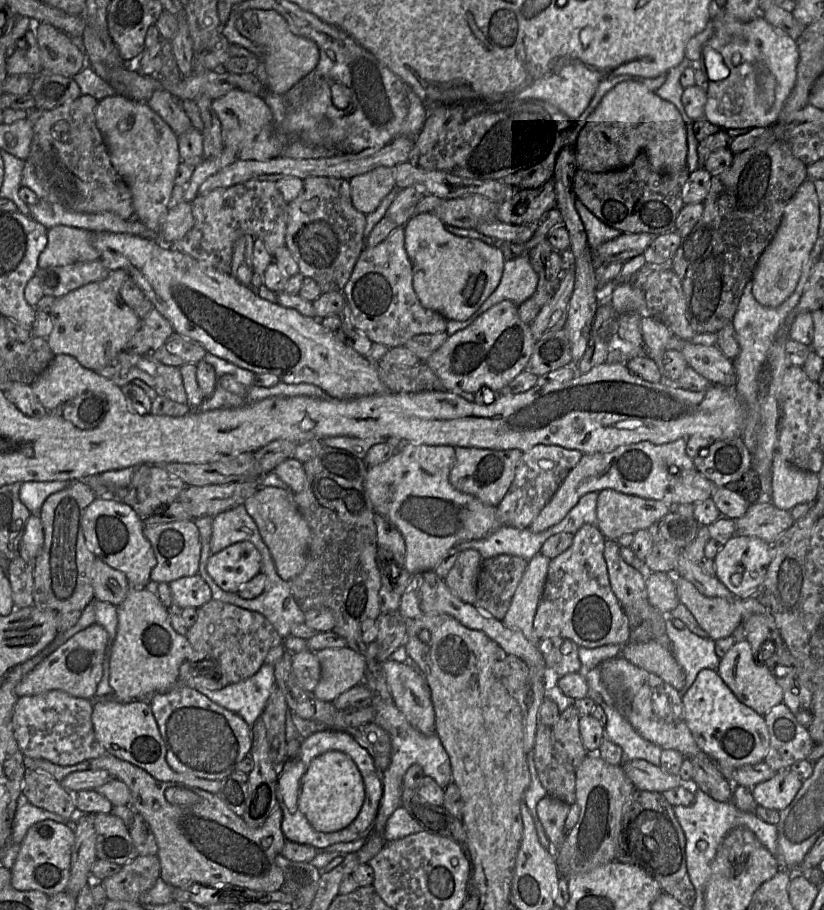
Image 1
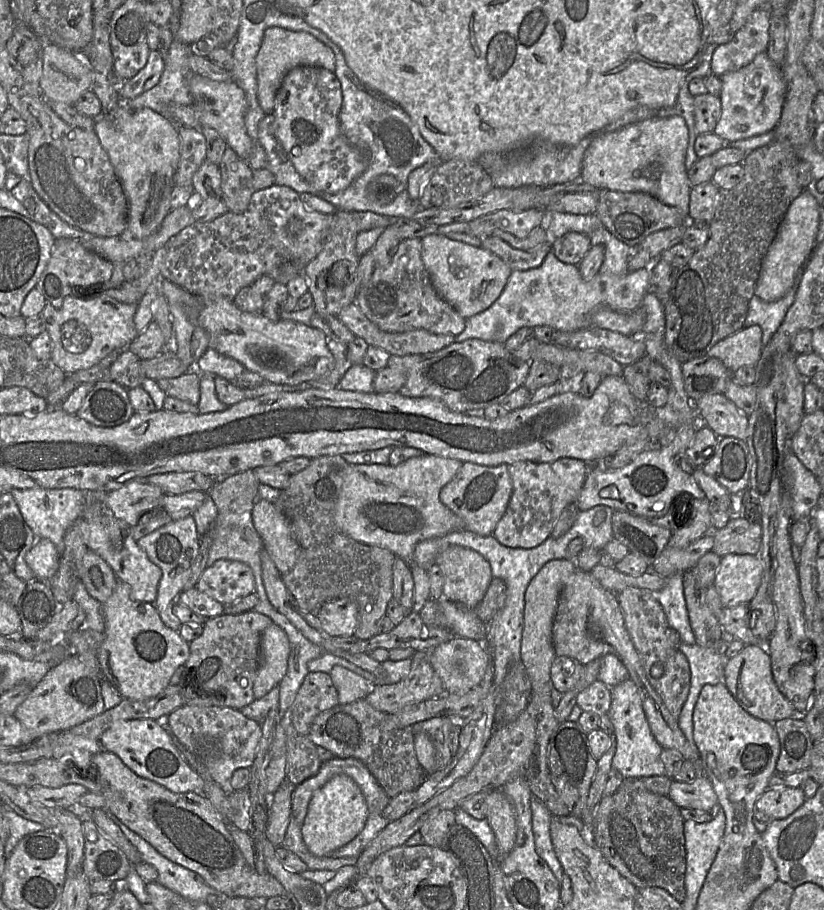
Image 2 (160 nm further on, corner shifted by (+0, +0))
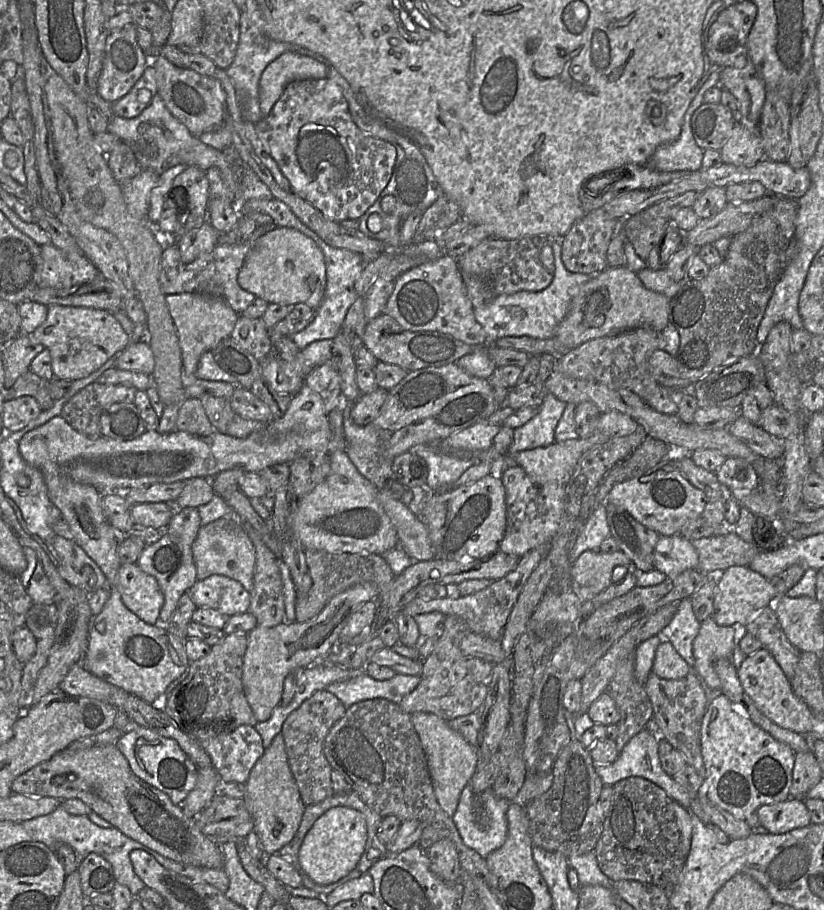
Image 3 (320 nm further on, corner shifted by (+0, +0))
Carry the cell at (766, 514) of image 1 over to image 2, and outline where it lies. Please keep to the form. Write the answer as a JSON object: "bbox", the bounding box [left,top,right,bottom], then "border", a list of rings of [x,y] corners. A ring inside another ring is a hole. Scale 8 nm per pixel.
{"bbox":[711,514,761,557],"border":[[[737,514],[732,515],[724,527],[712,529],[711,533],[714,538],[711,551],[719,557],[727,554],[757,555],[761,545],[761,524],[749,522]]]}

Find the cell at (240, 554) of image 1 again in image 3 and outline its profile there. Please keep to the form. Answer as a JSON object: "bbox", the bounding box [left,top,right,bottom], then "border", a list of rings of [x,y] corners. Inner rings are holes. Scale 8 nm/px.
{"bbox":[188,574,251,616],"border":[[[218,574],[197,581],[188,592],[197,608],[216,609],[228,616],[248,612],[251,604],[251,593],[240,582]]]}

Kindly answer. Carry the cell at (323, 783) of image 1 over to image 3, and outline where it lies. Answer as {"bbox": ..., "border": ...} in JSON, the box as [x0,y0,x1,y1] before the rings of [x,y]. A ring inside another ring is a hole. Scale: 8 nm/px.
{"bbox":[299,806,367,884],"border":[[[336,806],[327,810],[307,832],[299,850],[299,861],[317,884],[337,882],[357,866],[365,849],[367,828],[364,815],[353,808]]]}

